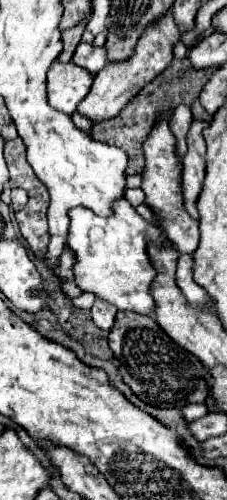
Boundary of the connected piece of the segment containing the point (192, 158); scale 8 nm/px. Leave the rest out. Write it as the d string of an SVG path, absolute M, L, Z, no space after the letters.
M192 120L190 130L186 134L188 142L188 152L182 158L184 174L182 174L182 184L184 184L184 198L186 198L186 208L192 214L192 218L198 220L198 210L196 210L196 200L198 200L198 190L202 188L204 182L204 168L206 168L206 148L204 148L204 138L202 130L208 128L210 124L206 120Z

